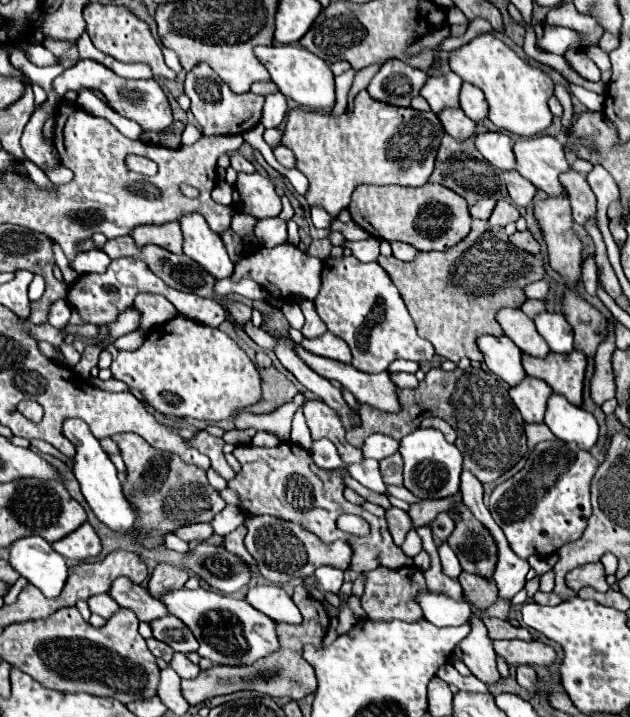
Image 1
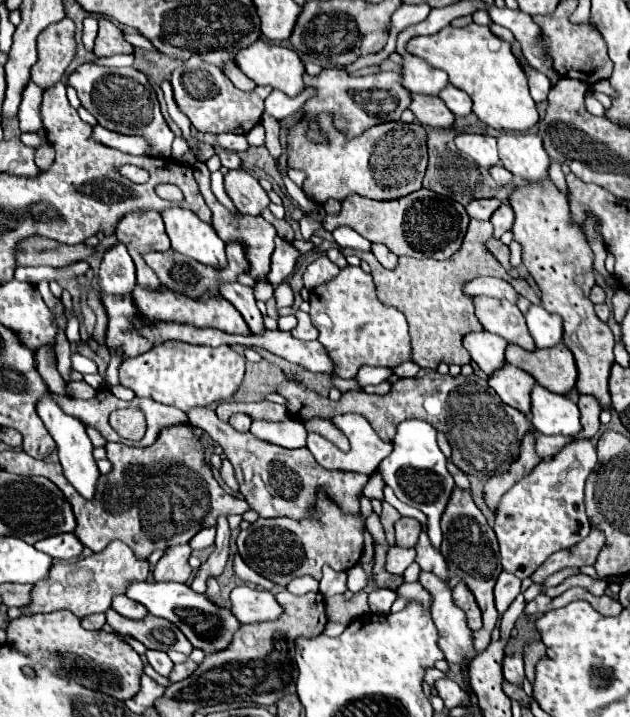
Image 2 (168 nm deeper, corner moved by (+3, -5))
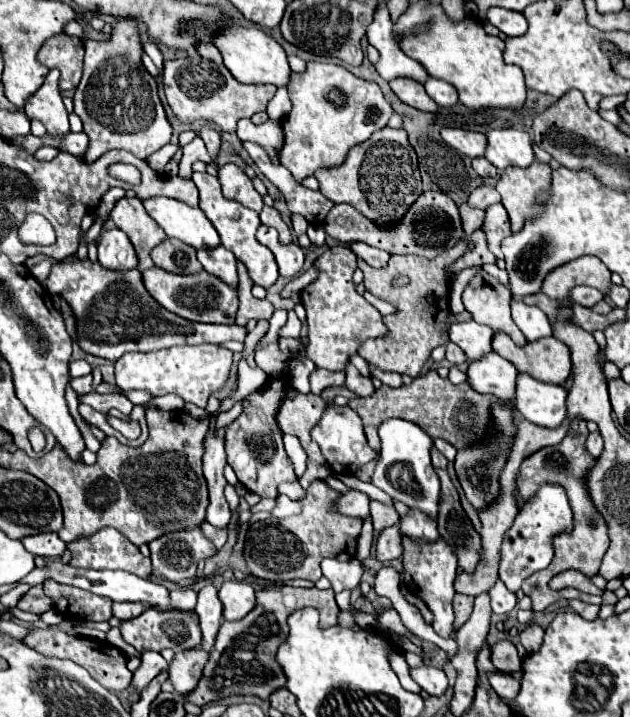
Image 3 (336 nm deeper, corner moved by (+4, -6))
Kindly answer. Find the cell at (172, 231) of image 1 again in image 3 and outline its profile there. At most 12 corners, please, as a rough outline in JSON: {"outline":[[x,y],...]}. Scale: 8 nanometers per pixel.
{"outline":[[138,197],[116,201],[110,217],[132,239],[140,271],[166,235]]}

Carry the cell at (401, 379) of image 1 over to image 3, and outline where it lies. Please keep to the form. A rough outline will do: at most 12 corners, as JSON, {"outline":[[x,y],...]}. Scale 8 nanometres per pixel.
{"outline":[[346,365],[346,387],[358,397],[374,393],[372,381]]}

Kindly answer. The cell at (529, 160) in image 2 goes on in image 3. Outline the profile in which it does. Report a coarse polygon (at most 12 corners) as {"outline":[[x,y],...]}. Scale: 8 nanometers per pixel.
{"outline":[[520,129],[486,133],[484,157],[504,171],[528,167],[532,141]]}

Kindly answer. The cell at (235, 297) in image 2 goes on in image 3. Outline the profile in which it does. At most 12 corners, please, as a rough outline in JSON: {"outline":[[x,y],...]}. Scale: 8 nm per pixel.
{"outline":[[222,245],[200,249],[208,273],[238,283],[236,257]]}

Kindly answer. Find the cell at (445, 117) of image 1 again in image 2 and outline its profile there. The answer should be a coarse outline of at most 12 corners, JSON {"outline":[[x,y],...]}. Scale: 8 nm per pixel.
{"outline":[[413,94],[409,108],[423,126],[453,128],[441,98]]}

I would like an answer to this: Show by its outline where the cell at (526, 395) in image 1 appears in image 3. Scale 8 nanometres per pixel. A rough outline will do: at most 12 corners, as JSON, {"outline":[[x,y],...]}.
{"outline":[[490,351],[470,361],[474,391],[508,401],[518,371]]}

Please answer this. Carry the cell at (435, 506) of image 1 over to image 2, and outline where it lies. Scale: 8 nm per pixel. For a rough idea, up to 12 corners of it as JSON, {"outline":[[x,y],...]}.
{"outline":[[415,518],[395,524],[397,546],[415,546],[421,524]]}

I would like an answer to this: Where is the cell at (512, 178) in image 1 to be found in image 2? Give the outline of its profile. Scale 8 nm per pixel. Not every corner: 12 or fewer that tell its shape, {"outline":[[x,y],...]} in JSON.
{"outline":[[493,166],[493,180],[499,186],[511,184],[513,174],[503,166]]}

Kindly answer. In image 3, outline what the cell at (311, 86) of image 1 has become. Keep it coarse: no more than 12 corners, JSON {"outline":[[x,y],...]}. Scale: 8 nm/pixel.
{"outline":[[258,25],[222,27],[212,43],[240,83],[284,87],[284,49]]}

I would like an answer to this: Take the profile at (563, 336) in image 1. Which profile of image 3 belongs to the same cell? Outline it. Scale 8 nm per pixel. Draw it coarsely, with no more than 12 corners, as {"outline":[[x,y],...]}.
{"outline":[[512,299],[512,319],[528,341],[552,335],[544,311]]}

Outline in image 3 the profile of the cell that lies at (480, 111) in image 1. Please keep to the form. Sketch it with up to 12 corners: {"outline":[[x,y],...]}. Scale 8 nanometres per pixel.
{"outline":[[430,77],[424,83],[440,107],[458,103],[458,91],[442,79]]}

